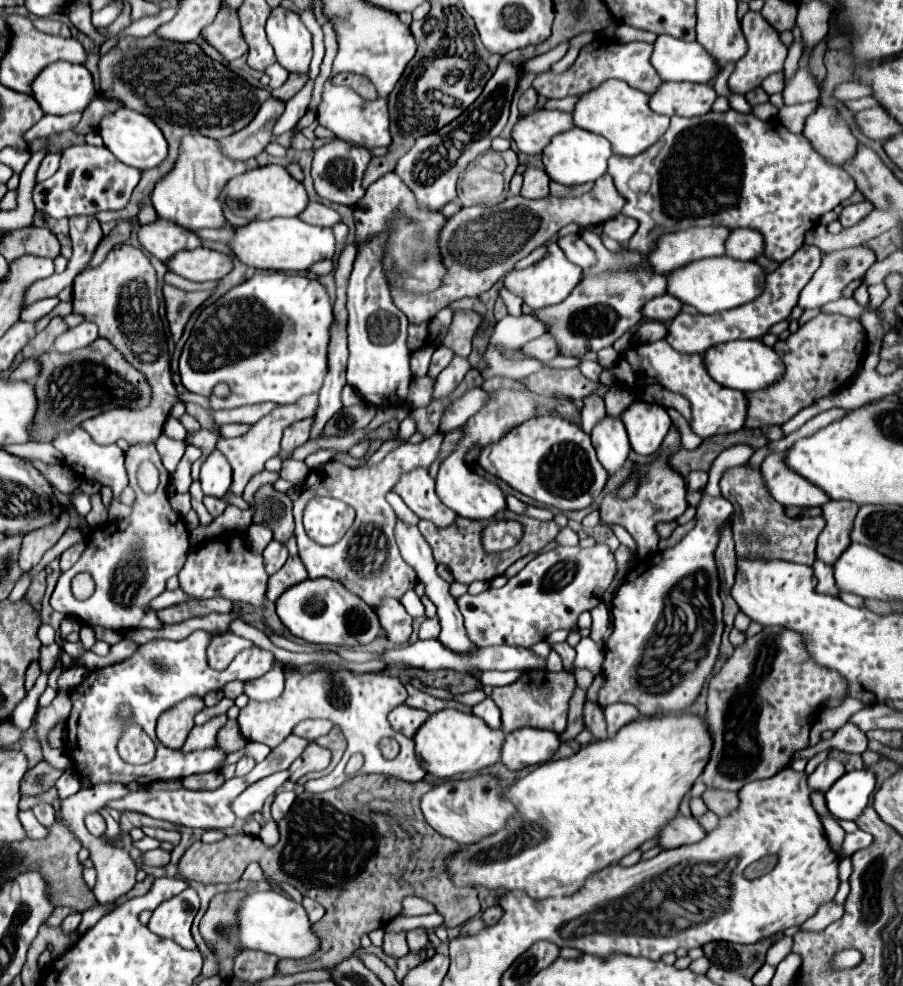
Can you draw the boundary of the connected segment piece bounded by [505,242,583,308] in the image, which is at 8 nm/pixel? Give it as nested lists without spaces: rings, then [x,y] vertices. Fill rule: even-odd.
[[[551,242],[547,246],[547,254],[543,260],[539,260],[537,264],[525,268],[525,270],[511,270],[505,276],[505,286],[523,298],[523,302],[531,308],[543,308],[543,306],[551,306],[551,304],[559,304],[561,300],[565,300],[565,296],[569,296],[569,292],[581,282],[583,278],[583,270],[577,268],[575,264],[571,264],[563,250],[557,246],[557,242]]]

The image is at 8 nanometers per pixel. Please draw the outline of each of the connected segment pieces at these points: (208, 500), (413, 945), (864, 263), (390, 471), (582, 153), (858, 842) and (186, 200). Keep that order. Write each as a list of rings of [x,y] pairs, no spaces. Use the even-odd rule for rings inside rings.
[[[205,496],[205,498],[203,498],[203,504],[205,504],[205,508],[209,510],[209,514],[211,514],[213,518],[217,518],[219,514],[223,514],[223,510],[227,508],[225,500],[219,500],[219,498],[211,498],[211,496]]]
[[[417,928],[417,930],[411,930],[409,934],[407,934],[407,942],[409,942],[409,950],[411,952],[419,952],[419,950],[423,950],[425,946],[427,946],[427,932],[423,930],[423,928]]]
[[[859,246],[825,254],[821,266],[817,268],[809,284],[801,290],[799,308],[821,308],[827,302],[839,300],[845,286],[855,278],[861,278],[873,262],[873,252]]]
[[[437,432],[429,438],[425,438],[419,444],[401,444],[399,448],[391,450],[381,462],[373,466],[361,466],[351,468],[341,462],[325,462],[319,468],[313,468],[301,486],[299,498],[293,502],[293,514],[295,514],[295,538],[299,546],[299,556],[309,572],[309,578],[331,578],[341,582],[349,592],[361,596],[371,608],[377,608],[379,600],[383,596],[401,598],[407,590],[411,590],[417,584],[417,574],[405,560],[401,558],[395,542],[395,524],[397,514],[385,500],[385,494],[391,492],[391,488],[397,484],[397,478],[401,478],[405,472],[417,470],[417,468],[429,468],[443,444],[443,434]],[[313,496],[331,496],[341,502],[347,502],[351,508],[357,510],[353,526],[347,530],[347,536],[341,538],[333,546],[321,546],[315,544],[303,530],[301,524],[301,512],[303,512],[303,498]]]
[[[571,128],[569,132],[561,132],[553,136],[553,140],[543,150],[543,164],[551,180],[561,184],[585,184],[601,178],[609,168],[609,158],[613,156],[611,144],[607,138],[599,134],[591,134],[581,128]]]
[[[867,832],[845,834],[845,840],[841,844],[841,854],[843,856],[853,856],[859,848],[867,848],[869,844],[871,844],[871,834],[867,834]]]
[[[185,136],[181,142],[179,158],[169,174],[165,174],[151,194],[151,204],[159,218],[171,220],[177,226],[183,228],[221,228],[225,226],[223,220],[223,204],[219,200],[221,190],[225,184],[239,174],[245,174],[253,168],[257,168],[257,160],[249,158],[245,162],[233,162],[219,154],[217,140],[205,138],[205,136]]]

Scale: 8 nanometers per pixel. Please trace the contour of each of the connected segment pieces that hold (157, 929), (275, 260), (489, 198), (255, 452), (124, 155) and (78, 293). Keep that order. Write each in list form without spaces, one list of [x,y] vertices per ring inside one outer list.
[[[187,888],[175,898],[159,904],[147,926],[153,934],[175,940],[181,948],[197,950],[197,944],[191,936],[191,924],[197,910],[199,910],[199,896],[193,888]]]
[[[301,218],[253,220],[253,224],[237,228],[237,236],[229,248],[239,256],[241,262],[261,270],[307,272],[315,262],[335,256],[335,236],[331,228],[309,226]]]
[[[489,150],[481,154],[459,177],[457,193],[461,205],[499,204],[505,198],[503,192],[509,184],[507,180],[511,180],[511,176],[515,174],[517,164],[519,158],[513,150]]]
[[[311,394],[311,396],[303,396],[301,400],[297,400],[295,404],[291,406],[279,406],[275,408],[269,416],[261,418],[255,426],[251,426],[251,430],[239,438],[233,438],[233,440],[225,440],[225,438],[219,438],[217,442],[217,450],[221,450],[221,454],[229,460],[231,468],[233,468],[233,484],[231,484],[231,494],[235,496],[243,496],[243,490],[247,486],[247,482],[257,474],[257,472],[263,472],[263,464],[275,456],[279,452],[279,442],[281,442],[281,434],[283,430],[297,422],[297,420],[303,420],[303,418],[309,418],[313,416],[317,408],[317,394]]]
[[[129,108],[125,110],[117,110],[113,116],[107,116],[105,120],[101,120],[97,132],[101,134],[105,146],[127,166],[133,166],[137,170],[149,170],[159,166],[165,158],[167,158],[167,140],[165,136],[161,136],[161,130],[157,128],[157,124],[153,124],[153,120],[149,120],[147,116],[133,112]]]
[[[129,244],[115,246],[107,254],[107,260],[95,268],[81,272],[81,276],[77,276],[73,282],[73,314],[81,314],[87,322],[97,324],[99,336],[107,338],[117,350],[121,350],[137,370],[145,372],[153,388],[153,398],[147,408],[109,410],[91,420],[85,420],[81,426],[99,444],[113,444],[119,438],[127,440],[129,444],[155,444],[163,434],[163,426],[171,408],[179,402],[179,392],[173,384],[167,336],[159,316],[157,274],[149,258],[139,248]]]

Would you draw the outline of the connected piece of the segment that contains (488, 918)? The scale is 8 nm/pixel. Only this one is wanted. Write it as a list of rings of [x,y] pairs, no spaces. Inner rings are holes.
[[[491,906],[491,908],[487,908],[485,912],[483,912],[483,922],[487,924],[487,926],[493,926],[493,924],[497,924],[499,920],[501,920],[501,916],[503,916],[503,908],[501,906]]]

